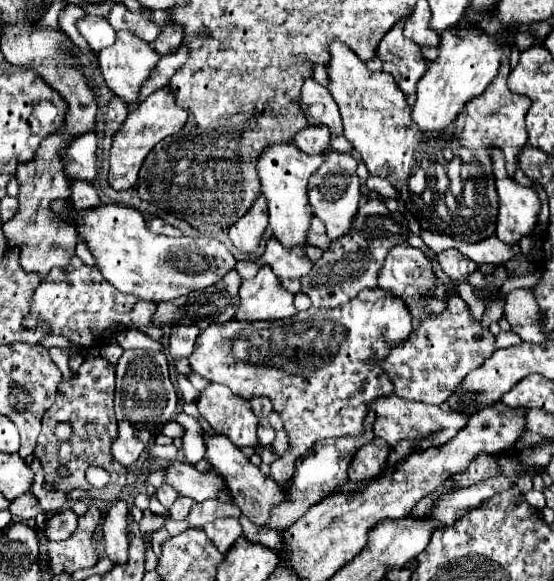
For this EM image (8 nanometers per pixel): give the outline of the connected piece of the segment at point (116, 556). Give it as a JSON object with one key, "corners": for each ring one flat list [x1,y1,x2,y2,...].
{"corners":[[118,499,106,513,102,525,102,541,106,557,114,565,124,565,128,561,128,507,126,501]]}

